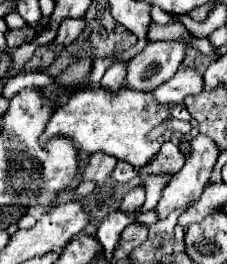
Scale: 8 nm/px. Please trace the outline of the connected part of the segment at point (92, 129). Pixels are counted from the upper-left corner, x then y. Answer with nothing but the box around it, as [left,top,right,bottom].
[40,86,190,168]

